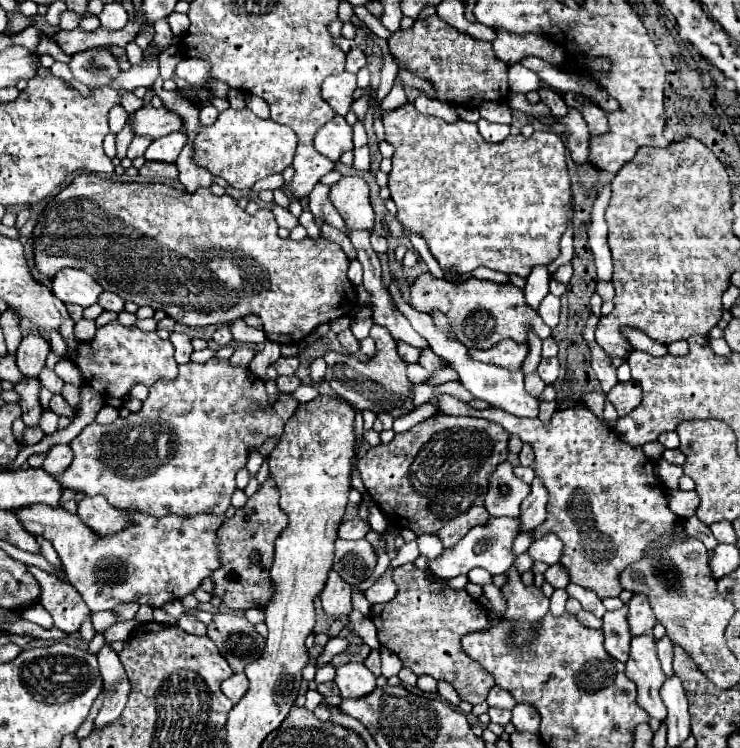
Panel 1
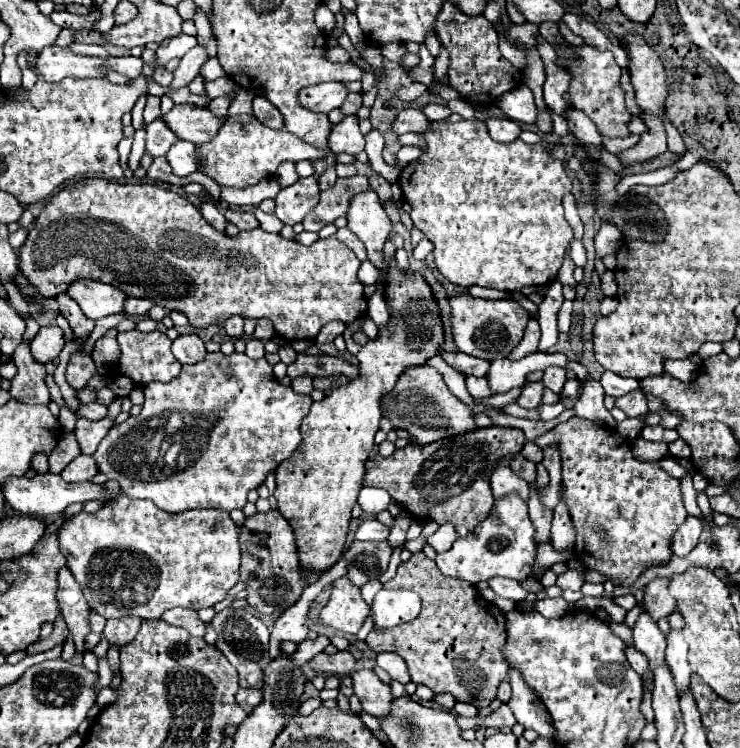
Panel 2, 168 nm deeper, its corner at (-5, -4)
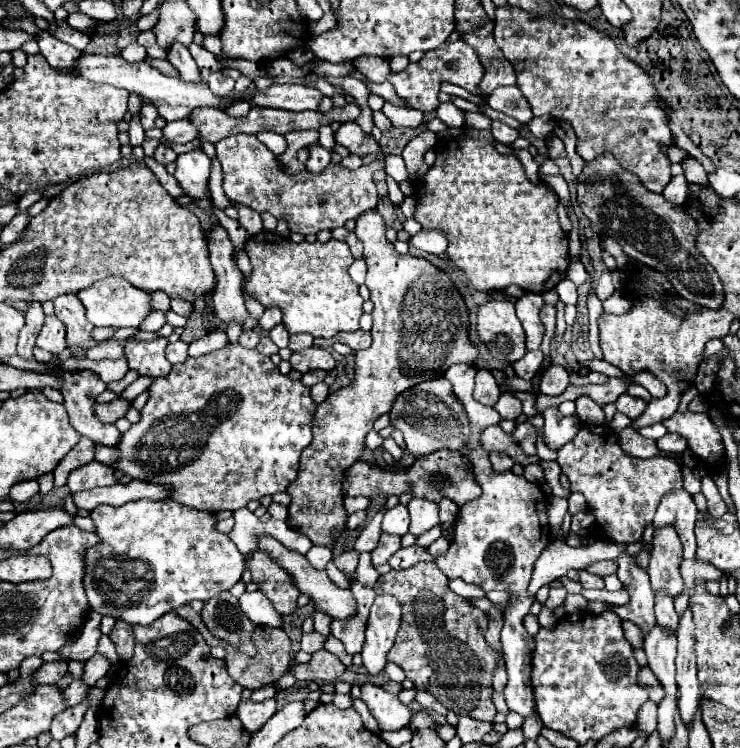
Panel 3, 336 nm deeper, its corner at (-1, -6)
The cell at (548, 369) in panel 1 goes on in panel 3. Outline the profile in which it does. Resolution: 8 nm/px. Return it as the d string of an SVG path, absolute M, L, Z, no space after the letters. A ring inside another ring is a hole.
M552 364L540 382L540 392L546 396L560 396L570 384L570 372L564 366Z

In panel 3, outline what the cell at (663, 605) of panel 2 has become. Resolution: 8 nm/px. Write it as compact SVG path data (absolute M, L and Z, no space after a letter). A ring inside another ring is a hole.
M664 526L654 532L648 566L652 588L666 590L674 596L680 594L684 590L684 580L680 576L682 560L682 542L678 538L678 532L672 530L672 526Z

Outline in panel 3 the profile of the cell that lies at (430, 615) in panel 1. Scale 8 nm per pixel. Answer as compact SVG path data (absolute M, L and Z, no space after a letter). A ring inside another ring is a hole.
M418 562L418 564L414 564L414 566L406 568L406 570L398 570L398 572L396 572L396 570L390 570L386 576L380 576L380 580L376 582L374 590L376 590L378 594L384 594L384 592L386 592L386 594L394 596L396 600L400 600L400 606L404 606L404 620L402 620L400 632L398 632L398 636L396 636L396 642L394 642L392 650L388 652L388 662L398 664L398 666L406 672L406 678L414 682L416 690L430 692L442 706L446 706L448 710L456 712L458 716L470 716L470 718L476 718L476 720L492 722L494 716L496 716L496 708L494 708L494 704L492 704L492 692L494 692L494 690L492 690L492 674L494 674L494 668L496 668L496 662L498 662L498 654L496 654L492 648L488 648L488 644L486 644L486 640L484 640L484 632L486 632L486 624L488 624L486 614L484 614L482 610L470 606L470 604L466 602L466 598L454 594L454 592L448 588L448 578L436 568L434 562Z

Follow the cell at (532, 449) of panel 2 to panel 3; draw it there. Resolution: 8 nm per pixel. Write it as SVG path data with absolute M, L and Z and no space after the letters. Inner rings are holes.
M540 462L540 466L542 466L544 472L546 472L546 482L548 482L548 486L552 488L552 494L554 494L554 496L560 496L560 498L568 498L572 492L560 486L560 474L562 474L560 466L558 466L556 462Z

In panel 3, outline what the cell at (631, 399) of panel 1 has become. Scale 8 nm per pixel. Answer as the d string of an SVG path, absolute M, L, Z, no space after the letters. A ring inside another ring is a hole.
M624 394L624 396L620 396L620 398L616 400L616 408L618 408L618 412L622 412L622 414L626 414L628 418L636 420L636 418L644 412L646 402L644 402L642 398L634 398L634 396Z

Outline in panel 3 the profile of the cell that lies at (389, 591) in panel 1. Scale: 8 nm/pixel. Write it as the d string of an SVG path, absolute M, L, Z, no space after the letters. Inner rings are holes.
M388 594L376 596L370 608L366 644L362 650L362 660L368 674L376 676L386 668L388 664L386 654L394 644L396 632L400 628L400 620L402 620L402 608L394 600L394 596L388 596Z

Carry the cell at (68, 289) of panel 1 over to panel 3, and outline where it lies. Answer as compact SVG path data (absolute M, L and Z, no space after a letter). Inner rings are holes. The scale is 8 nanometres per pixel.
M104 278L96 284L78 292L80 302L86 308L86 316L94 326L114 326L114 328L140 328L140 324L152 312L150 292L124 282L122 278Z

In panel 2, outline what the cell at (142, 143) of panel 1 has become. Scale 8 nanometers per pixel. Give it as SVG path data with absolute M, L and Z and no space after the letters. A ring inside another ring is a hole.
M158 118L146 126L146 154L150 156L164 156L168 146L176 142L176 134Z

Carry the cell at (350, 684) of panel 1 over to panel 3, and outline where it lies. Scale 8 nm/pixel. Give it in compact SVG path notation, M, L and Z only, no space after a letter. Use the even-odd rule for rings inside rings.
M374 684L362 686L362 700L370 708L372 716L378 720L380 730L400 730L406 728L412 720L412 710L404 706L398 696L388 694L384 688Z

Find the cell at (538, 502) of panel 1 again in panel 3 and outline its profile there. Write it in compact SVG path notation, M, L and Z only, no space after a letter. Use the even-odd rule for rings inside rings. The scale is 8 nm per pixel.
M558 406L546 408L546 412L542 412L542 416L544 416L544 432L546 432L546 446L548 448L558 450L572 436L576 436L576 428L580 424L578 416L562 416L558 412Z

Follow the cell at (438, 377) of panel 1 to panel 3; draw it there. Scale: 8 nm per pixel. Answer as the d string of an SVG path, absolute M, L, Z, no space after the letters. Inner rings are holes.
M478 370L476 372L476 388L474 388L474 400L494 406L498 396L502 394L500 386L496 386L496 378L490 370Z

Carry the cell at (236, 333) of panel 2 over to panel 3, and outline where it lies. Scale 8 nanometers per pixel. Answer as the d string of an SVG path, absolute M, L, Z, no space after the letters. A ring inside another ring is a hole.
M222 226L214 228L208 245L210 262L216 272L216 280L218 280L218 286L212 294L216 316L222 322L230 322L230 320L244 322L248 316L244 298L240 292L240 282L244 276L240 274L236 262L232 260L234 246Z

